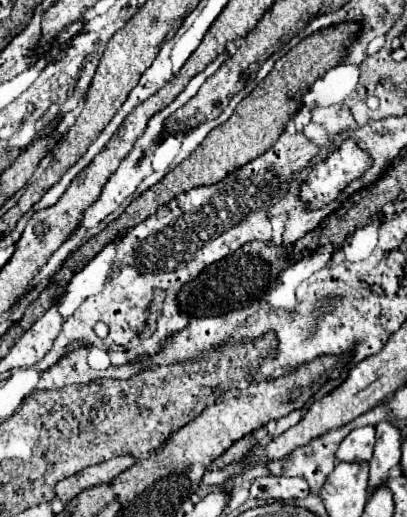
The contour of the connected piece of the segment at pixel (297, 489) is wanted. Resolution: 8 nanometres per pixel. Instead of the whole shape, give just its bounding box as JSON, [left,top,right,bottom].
[260,477,308,501]

